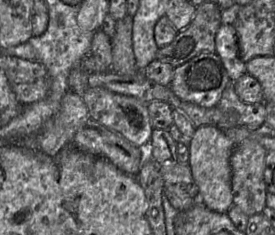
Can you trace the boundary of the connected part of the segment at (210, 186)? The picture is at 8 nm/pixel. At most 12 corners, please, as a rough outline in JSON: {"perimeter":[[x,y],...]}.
{"perimeter":[[214,126],[195,129],[188,164],[199,201],[233,205],[234,143]]}

